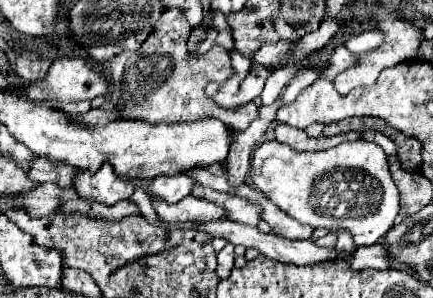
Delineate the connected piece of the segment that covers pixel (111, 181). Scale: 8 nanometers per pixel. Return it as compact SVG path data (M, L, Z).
M103 163L95 173L79 169L77 177L73 179L73 187L75 191L79 191L79 195L87 195L87 199L105 205L129 199L129 195L133 193L133 183L129 179L119 179L111 163Z

